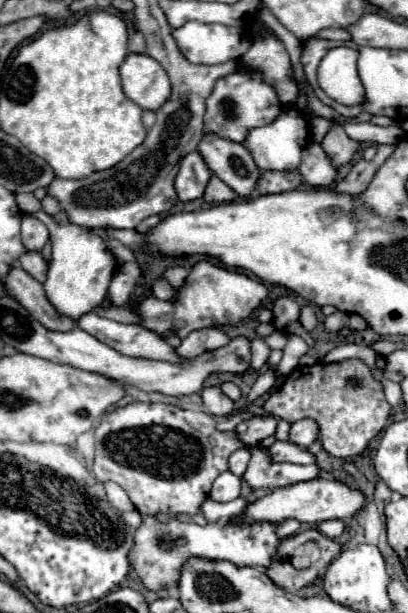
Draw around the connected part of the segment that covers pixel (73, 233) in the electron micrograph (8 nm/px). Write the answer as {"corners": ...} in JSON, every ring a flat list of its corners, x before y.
{"corners":[[43,211,35,213,35,217,39,217,47,225,53,247,47,281,43,285,47,299,59,313,69,315,71,319,79,319,83,313,89,313,93,311,93,307,103,303,107,287,117,269,117,259,111,253,107,241,95,235,91,229,75,223,57,223,51,215]]}

